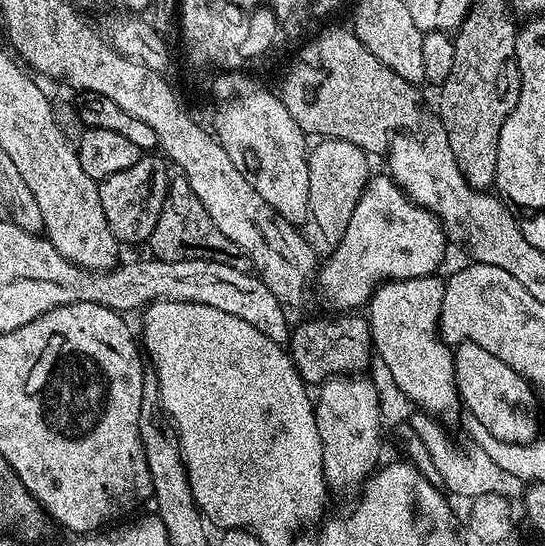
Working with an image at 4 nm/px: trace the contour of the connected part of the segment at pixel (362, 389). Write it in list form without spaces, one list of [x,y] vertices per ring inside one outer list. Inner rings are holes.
[[[337,374],[315,392],[315,422],[323,450],[325,486],[337,496],[356,497],[363,483],[378,467],[381,456],[381,400],[369,380],[353,374]]]

